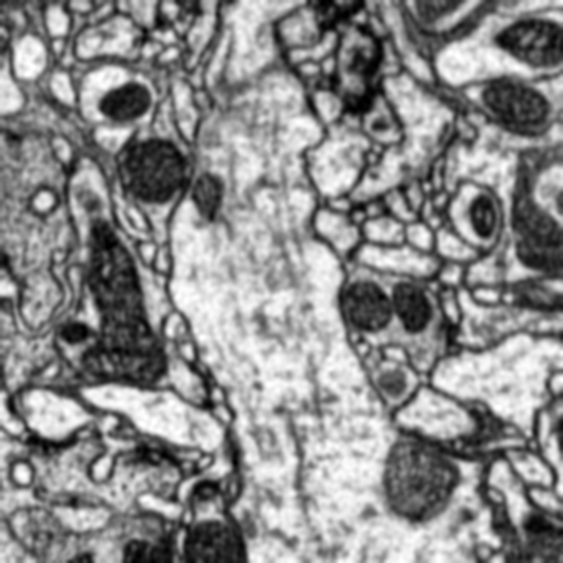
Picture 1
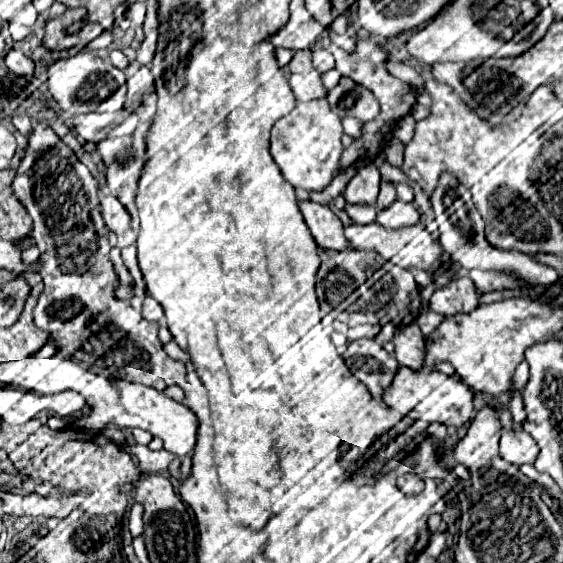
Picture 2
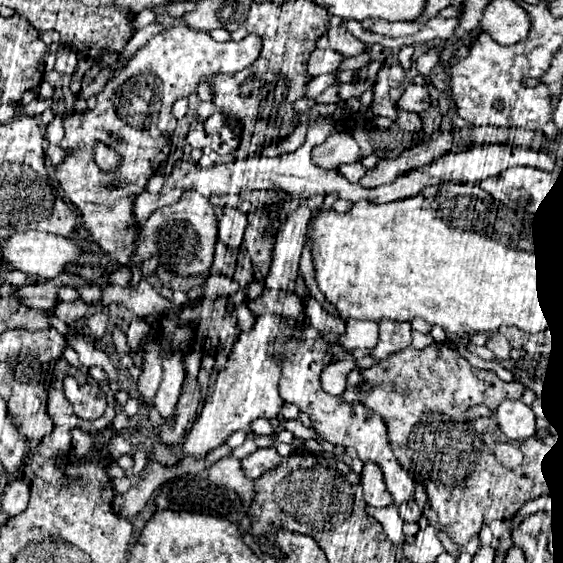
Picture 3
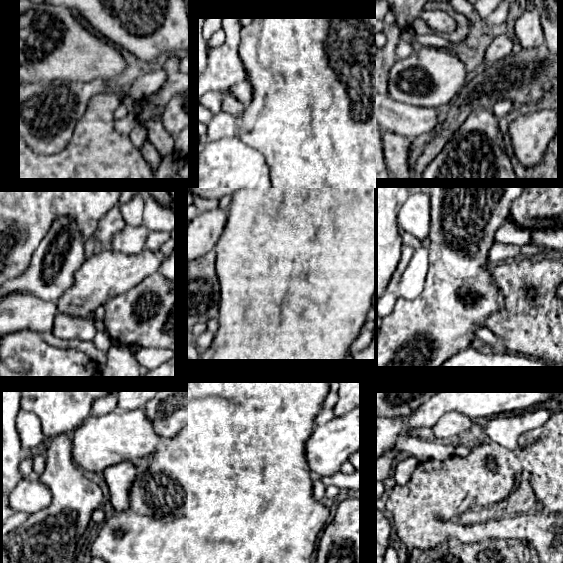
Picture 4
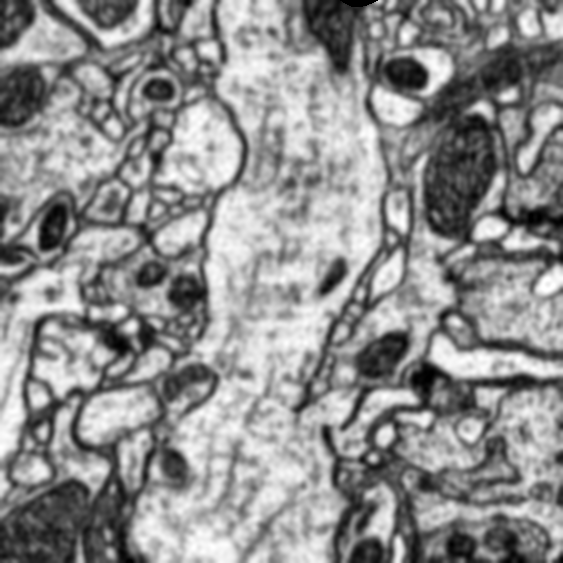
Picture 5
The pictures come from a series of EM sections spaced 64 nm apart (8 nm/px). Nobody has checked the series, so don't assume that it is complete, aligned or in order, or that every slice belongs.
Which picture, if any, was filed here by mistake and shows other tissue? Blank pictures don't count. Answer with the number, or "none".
3

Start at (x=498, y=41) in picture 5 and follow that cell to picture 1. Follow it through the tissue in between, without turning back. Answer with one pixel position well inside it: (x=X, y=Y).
(x=60, y=86)

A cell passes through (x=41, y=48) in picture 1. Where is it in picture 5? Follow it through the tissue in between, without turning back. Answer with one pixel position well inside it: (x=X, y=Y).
(x=529, y=24)

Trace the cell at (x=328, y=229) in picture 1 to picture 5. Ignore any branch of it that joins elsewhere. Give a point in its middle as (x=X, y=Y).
(x=180, y=236)

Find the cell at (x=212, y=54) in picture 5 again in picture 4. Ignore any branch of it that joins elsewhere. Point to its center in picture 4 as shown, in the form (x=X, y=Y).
(x=241, y=91)

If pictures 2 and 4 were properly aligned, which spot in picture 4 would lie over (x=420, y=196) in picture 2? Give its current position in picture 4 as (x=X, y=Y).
(x=99, y=224)

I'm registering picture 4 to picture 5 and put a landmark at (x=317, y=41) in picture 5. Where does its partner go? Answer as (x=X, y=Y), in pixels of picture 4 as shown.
(x=337, y=81)

